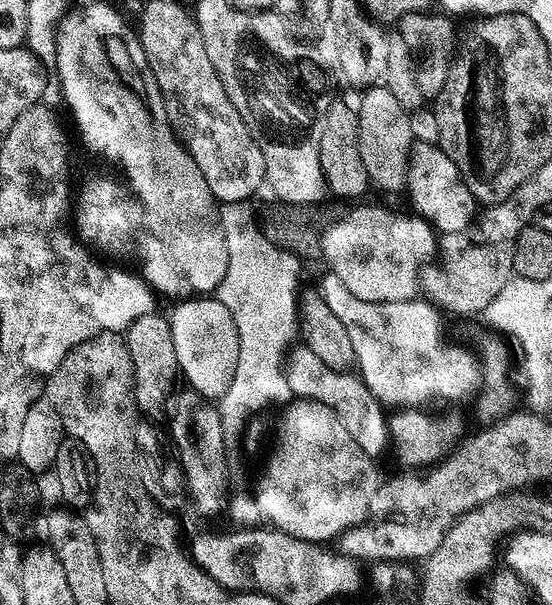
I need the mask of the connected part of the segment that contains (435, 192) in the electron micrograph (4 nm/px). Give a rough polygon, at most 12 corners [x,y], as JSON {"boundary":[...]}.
{"boundary":[[438,145],[409,152],[411,207],[441,234],[472,226],[478,200]]}

